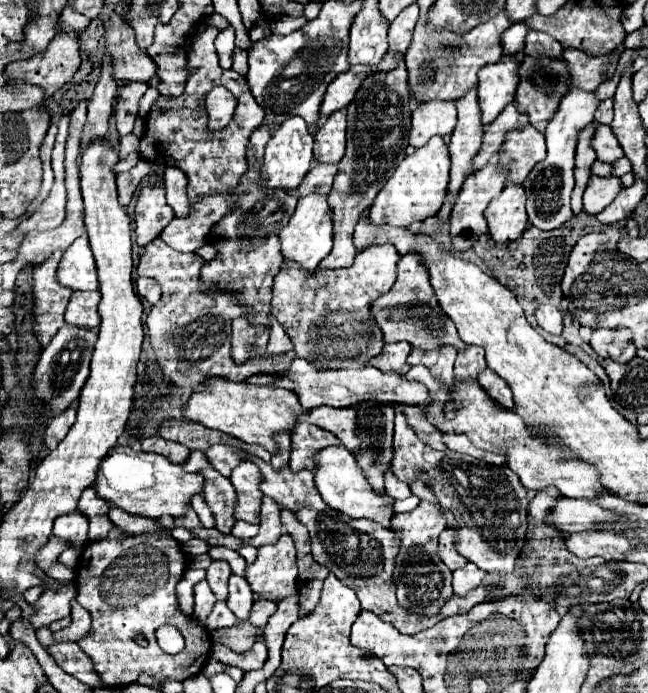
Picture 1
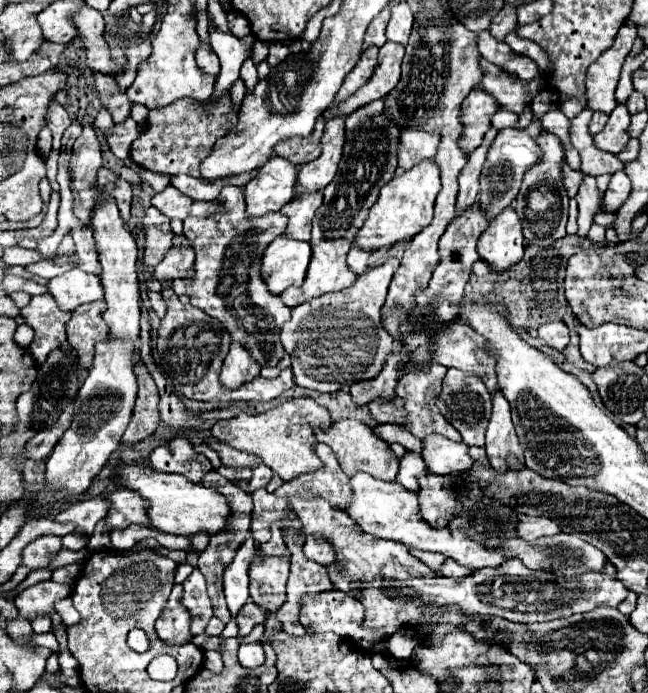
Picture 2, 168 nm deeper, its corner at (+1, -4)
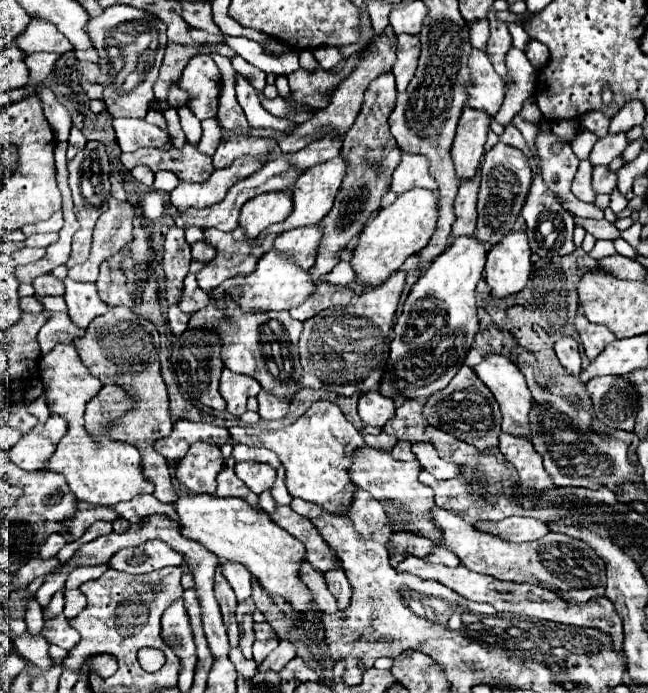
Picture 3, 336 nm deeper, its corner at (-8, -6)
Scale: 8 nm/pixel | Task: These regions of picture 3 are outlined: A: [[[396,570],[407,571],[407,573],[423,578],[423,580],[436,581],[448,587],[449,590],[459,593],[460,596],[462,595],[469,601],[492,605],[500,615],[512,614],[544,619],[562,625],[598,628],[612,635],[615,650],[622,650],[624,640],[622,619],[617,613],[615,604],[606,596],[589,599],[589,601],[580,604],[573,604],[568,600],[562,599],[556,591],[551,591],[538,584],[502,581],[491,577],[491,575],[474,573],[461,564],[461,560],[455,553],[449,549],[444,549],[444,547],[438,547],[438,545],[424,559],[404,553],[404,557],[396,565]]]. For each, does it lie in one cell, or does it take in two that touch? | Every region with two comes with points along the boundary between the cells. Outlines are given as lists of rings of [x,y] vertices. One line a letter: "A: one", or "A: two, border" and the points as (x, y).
A: two, border (423, 559), (450, 567), (461, 564)

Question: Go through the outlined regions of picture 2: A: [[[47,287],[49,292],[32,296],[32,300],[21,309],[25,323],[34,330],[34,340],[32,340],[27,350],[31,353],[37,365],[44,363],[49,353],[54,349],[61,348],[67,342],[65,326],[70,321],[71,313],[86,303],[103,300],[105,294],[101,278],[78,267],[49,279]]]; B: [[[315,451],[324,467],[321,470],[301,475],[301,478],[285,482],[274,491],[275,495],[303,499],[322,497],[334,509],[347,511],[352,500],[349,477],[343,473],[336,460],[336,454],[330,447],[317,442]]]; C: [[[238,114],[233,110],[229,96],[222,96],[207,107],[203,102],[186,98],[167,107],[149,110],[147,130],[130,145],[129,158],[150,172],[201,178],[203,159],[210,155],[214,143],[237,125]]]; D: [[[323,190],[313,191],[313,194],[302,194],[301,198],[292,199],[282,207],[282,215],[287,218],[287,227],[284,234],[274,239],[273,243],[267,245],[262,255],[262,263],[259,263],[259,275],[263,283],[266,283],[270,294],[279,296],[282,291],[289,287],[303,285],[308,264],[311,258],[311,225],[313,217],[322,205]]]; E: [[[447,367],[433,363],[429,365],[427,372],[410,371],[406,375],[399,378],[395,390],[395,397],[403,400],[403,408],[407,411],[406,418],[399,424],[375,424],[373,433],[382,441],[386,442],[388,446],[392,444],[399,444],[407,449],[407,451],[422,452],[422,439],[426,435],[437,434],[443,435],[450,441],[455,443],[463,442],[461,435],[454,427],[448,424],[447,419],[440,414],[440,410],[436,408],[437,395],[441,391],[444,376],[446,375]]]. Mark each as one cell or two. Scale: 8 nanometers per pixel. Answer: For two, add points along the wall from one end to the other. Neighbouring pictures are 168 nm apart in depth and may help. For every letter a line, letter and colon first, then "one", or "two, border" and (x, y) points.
A: two, border (49, 291), (57, 305), (70, 314)
B: one
C: one
D: two, border (283, 234), (295, 240), (306, 240), (308, 242)
E: two, border (399, 425), (402, 425), (420, 440)

